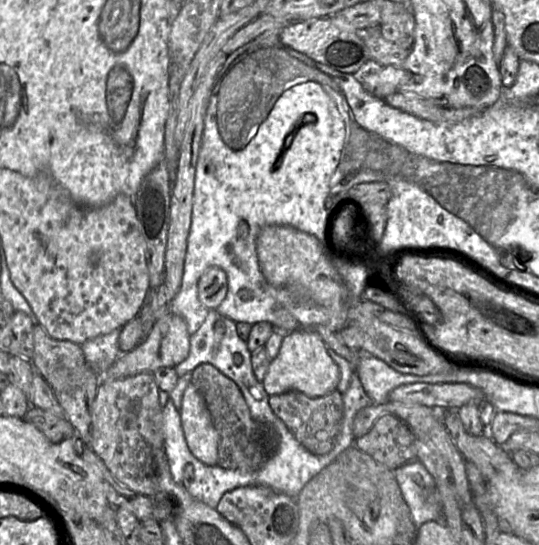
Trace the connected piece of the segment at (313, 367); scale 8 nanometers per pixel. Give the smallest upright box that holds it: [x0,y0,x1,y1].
[262,329,340,398]

